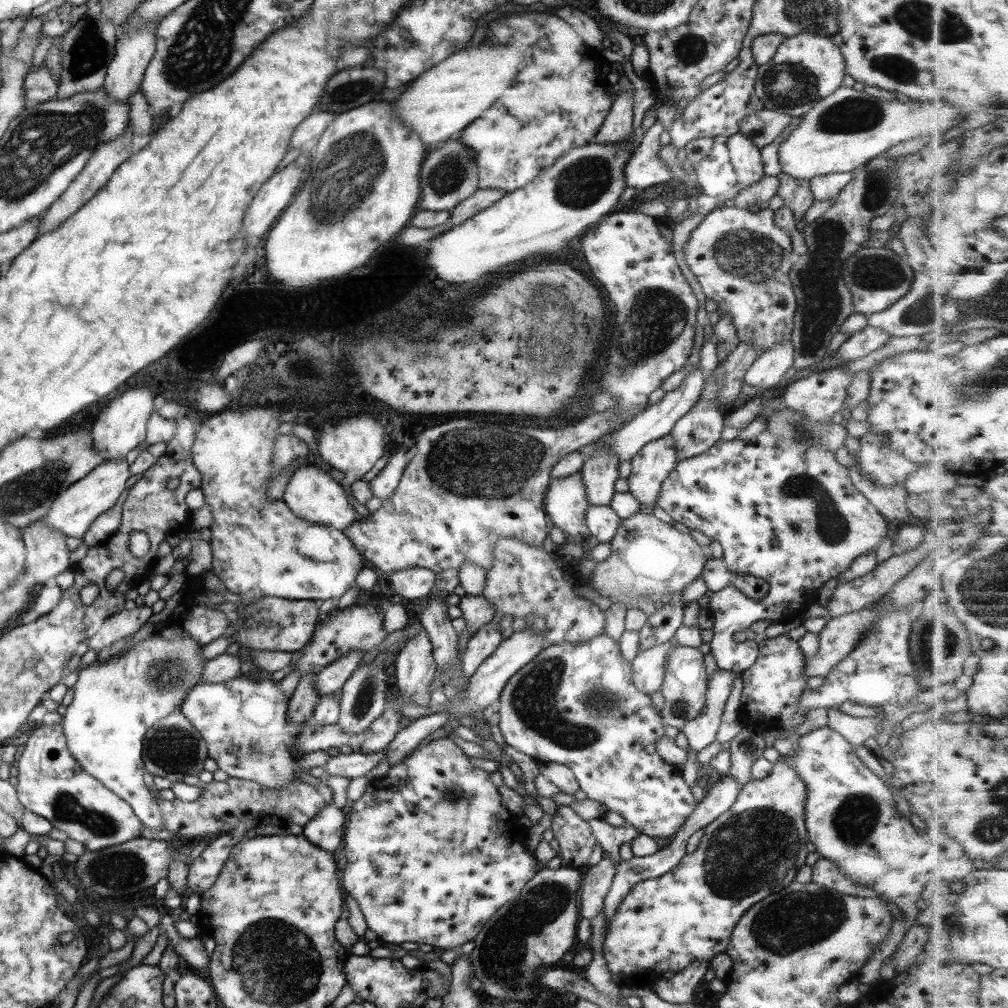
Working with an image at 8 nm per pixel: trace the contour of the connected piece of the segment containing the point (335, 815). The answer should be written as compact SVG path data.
M331 802L325 804L319 814L315 814L315 817L305 824L302 834L311 845L333 853L343 839L343 824L345 818L342 810Z

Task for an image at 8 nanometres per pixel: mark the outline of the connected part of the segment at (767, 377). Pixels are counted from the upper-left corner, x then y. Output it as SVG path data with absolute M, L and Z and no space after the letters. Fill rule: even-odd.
M779 342L773 348L763 351L745 372L743 381L763 392L775 387L793 365L791 342Z

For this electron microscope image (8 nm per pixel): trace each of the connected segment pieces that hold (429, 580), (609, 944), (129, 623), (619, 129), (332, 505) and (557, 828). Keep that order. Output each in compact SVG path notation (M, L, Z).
M421 567L396 570L388 575L389 586L397 596L407 600L428 596L434 581L434 572Z
M777 759L773 765L771 772L761 780L747 781L739 791L737 798L731 808L727 812L723 812L717 816L710 824L703 828L703 837L700 841L700 846L691 854L685 854L681 861L671 868L671 871L659 876L658 878L651 878L649 880L641 880L631 888L627 896L623 898L621 904L617 907L616 913L610 920L609 926L606 929L604 936L602 956L605 959L605 965L610 974L611 982L614 982L618 988L641 988L650 987L652 983L661 978L664 972L678 973L685 969L691 962L710 962L711 958L717 954L723 953L727 947L731 930L735 926L739 917L755 902L766 898L769 894L774 894L783 890L795 878L796 872L805 863L806 855L806 832L805 817L803 817L804 804L804 784L799 780L799 777L791 770L791 767L784 762L784 760Z
M141 605L131 610L123 609L109 616L100 629L91 635L85 642L88 648L98 652L109 647L124 636L135 633L152 615L151 609Z
M620 92L612 100L611 106L603 119L603 124L592 136L595 143L622 143L633 141L631 123L632 92Z
M309 463L299 467L299 470L296 470L295 474L291 476L281 499L295 516L307 522L327 525L342 531L355 520L355 511L349 505L344 489L327 472Z
M569 806L557 808L551 820L553 840L559 845L563 865L581 868L587 865L596 841L591 836L587 822L575 814Z

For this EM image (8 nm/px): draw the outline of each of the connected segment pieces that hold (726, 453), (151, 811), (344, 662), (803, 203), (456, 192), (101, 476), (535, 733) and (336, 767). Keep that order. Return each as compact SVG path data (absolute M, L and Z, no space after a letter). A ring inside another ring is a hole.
M765 430L761 431L756 437L747 442L737 439L732 439L730 441L719 440L701 454L677 461L672 472L661 482L655 504L660 506L673 521L687 526L690 530L698 530L701 534L713 538L715 543L719 543L722 548L720 559L725 563L727 570L730 570L737 576L754 576L767 581L767 592L764 598L759 600L749 599L744 595L742 588L737 588L732 586L732 584L726 586L723 590L717 590L717 592L709 594L709 601L706 607L713 618L713 635L710 642L708 642L711 656L714 658L717 669L739 673L743 670L747 670L757 656L755 656L755 654L741 654L741 652L743 652L741 648L737 648L734 644L731 646L731 635L734 632L746 631L755 622L761 620L778 622L781 618L785 617L790 618L790 621L795 618L800 618L806 608L813 602L816 602L818 590L822 588L822 584L826 580L831 580L834 576L847 570L856 556L873 551L881 538L885 536L885 531L887 530L887 524L883 516L881 516L878 510L850 484L848 468L840 466L838 462L835 461L835 457L833 457L828 450L824 450L822 444L818 444L816 436L812 436L812 438L808 438L808 440L803 440L802 442L788 443L784 442L782 438L767 434Z
M172 618L169 620L172 621L172 625L177 626L176 636L170 639L161 637L156 631L151 632L144 640L139 641L135 645L131 646L126 650L122 655L118 657L109 657L102 662L95 659L87 666L83 665L76 672L76 679L73 683L73 697L71 702L66 706L65 713L62 716L62 731L66 736L66 745L71 753L71 756L77 760L79 766L87 773L96 778L107 790L110 790L115 796L124 800L135 817L139 820L139 823L144 827L151 829L152 831L161 831L161 825L163 825L163 816L161 816L161 810L155 799L152 798L149 789L143 783L143 759L142 759L142 744L144 734L147 732L147 729L153 725L158 720L165 718L169 713L178 710L178 706L182 703L182 700L185 698L185 695L193 688L197 683L200 682L202 675L204 660L200 655L200 643L196 640L193 640L185 631L184 626L179 622L174 621Z
M347 651L342 657L332 660L317 671L314 687L318 695L334 694L346 681L346 678L360 665L364 652Z
M779 173L774 176L778 183L776 186L776 194L783 200L783 206L790 208L793 218L797 220L803 218L806 210L813 204L809 181L797 180L788 174Z
M455 137L429 152L419 171L421 210L451 211L452 208L469 198L478 189L478 168L475 153Z
M124 458L104 460L95 466L84 478L71 484L60 495L53 499L49 512L40 520L62 532L64 536L71 536L82 541L82 534L97 516L109 510L125 490L125 482L130 477L128 465Z
M606 634L594 636L585 642L562 642L561 644L552 644L547 648L541 649L523 668L520 668L515 674L512 674L507 684L500 692L495 706L495 724L498 726L504 744L515 748L517 752L531 756L536 761L554 762L562 764L571 769L574 779L578 782L578 789L585 793L585 798L595 800L603 805L609 812L617 812L625 821L625 824L631 825L637 830L639 835L645 835L649 838L672 838L681 825L687 821L687 818L696 808L696 801L691 795L690 787L681 779L680 769L676 765L665 764L659 755L655 752L654 744L656 738L662 735L662 720L653 705L650 703L649 694L639 692L630 681L630 663L624 662L621 653L618 651L618 643Z
M387 747L372 753L351 752L349 754L339 753L330 756L323 768L328 775L346 776L347 778L359 778L367 774L369 770L375 768L377 764L384 760Z

